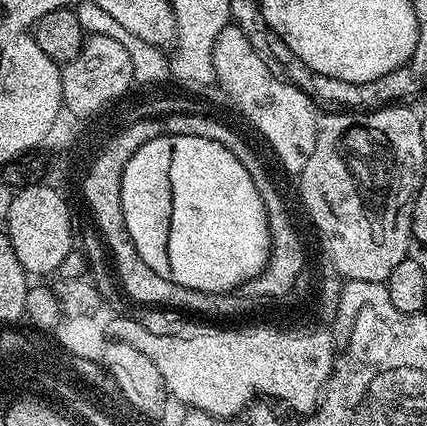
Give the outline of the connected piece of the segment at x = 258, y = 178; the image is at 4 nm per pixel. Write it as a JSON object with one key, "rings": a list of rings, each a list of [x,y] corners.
{"rings":[[[173,111],[168,115],[146,117],[144,124],[136,125],[136,128],[122,133],[112,144],[109,144],[108,148],[100,150],[99,155],[89,163],[86,169],[86,177],[79,185],[82,195],[85,196],[84,208],[88,212],[96,213],[92,224],[96,226],[108,256],[111,258],[111,269],[115,274],[116,284],[121,293],[125,292],[134,301],[132,303],[134,306],[176,307],[181,311],[190,309],[194,314],[201,315],[201,297],[204,295],[203,291],[173,285],[167,279],[155,275],[155,271],[151,271],[151,267],[147,267],[147,263],[143,263],[143,259],[139,259],[139,251],[135,251],[135,243],[131,243],[131,235],[127,235],[127,227],[121,210],[121,176],[131,155],[135,155],[135,151],[139,151],[139,147],[143,147],[143,143],[147,143],[151,139],[159,139],[167,135],[199,135],[199,139],[211,139],[215,143],[219,143],[219,147],[227,147],[227,151],[231,151],[231,155],[235,155],[235,159],[239,159],[239,163],[243,163],[243,167],[247,167],[247,171],[263,199],[263,207],[269,216],[269,233],[293,233],[285,213],[282,212],[281,202],[277,200],[277,194],[273,192],[272,185],[269,185],[269,181],[266,181],[265,175],[261,173],[257,161],[253,160],[253,155],[245,149],[245,145],[241,145],[241,142],[237,141],[237,137],[233,137],[229,130],[222,129],[222,126],[223,120],[204,117],[201,113]]]}

